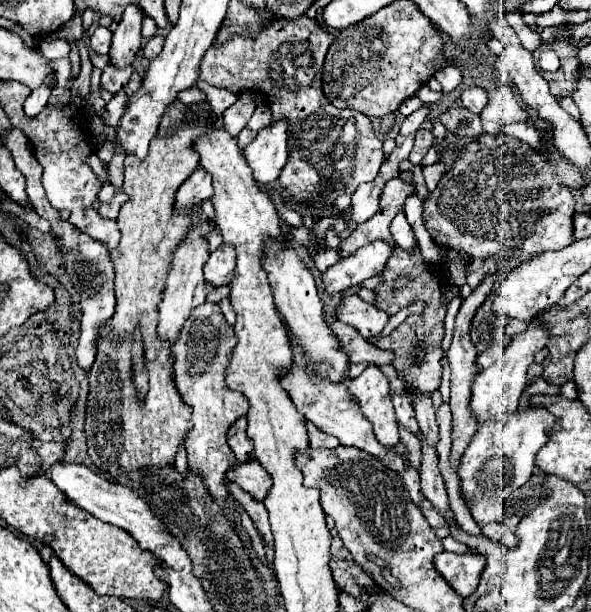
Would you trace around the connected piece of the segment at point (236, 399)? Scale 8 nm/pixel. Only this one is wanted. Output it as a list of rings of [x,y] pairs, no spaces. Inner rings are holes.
[[[203,303],[191,311],[183,327],[183,335],[171,347],[173,357],[173,383],[183,403],[191,407],[193,431],[185,443],[189,471],[201,475],[207,493],[217,501],[219,507],[225,507],[229,491],[225,487],[225,473],[235,467],[235,455],[227,445],[229,427],[247,415],[249,403],[237,391],[231,391],[225,383],[227,367],[231,363],[231,353],[237,345],[237,337],[229,323],[225,321],[217,303]]]

